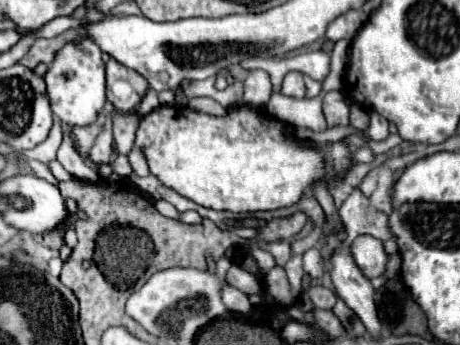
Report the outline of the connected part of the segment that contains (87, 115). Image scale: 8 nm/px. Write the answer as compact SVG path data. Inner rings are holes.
M78 37L64 43L64 47L56 51L54 61L44 75L44 81L52 113L68 125L94 123L106 103L106 63L102 61L100 47L90 37Z

